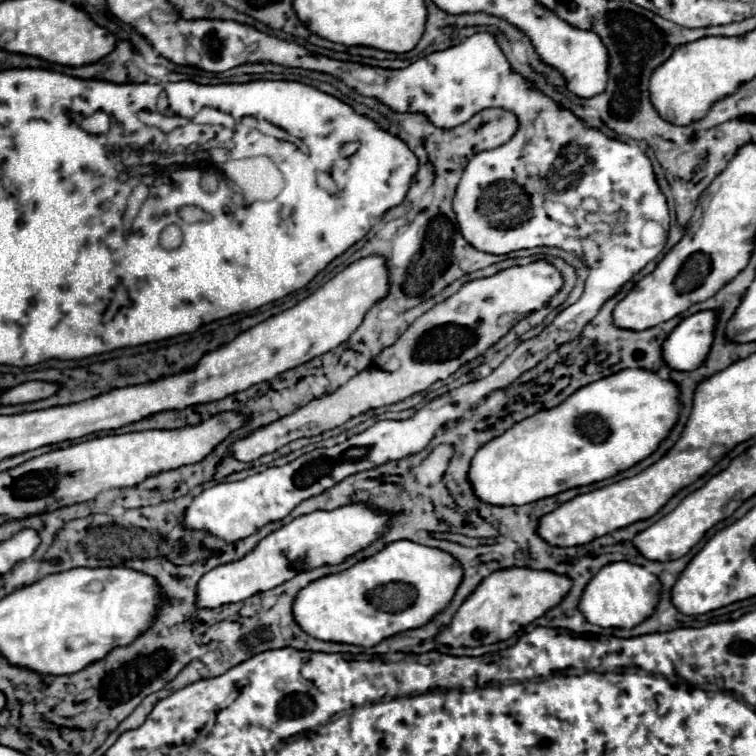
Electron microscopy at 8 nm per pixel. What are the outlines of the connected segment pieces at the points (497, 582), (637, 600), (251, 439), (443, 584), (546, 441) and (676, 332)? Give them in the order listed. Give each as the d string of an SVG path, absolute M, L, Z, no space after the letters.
M504 568L486 576L474 592L462 602L452 622L436 634L440 646L482 646L508 640L522 626L534 622L544 612L554 608L570 590L570 580L554 572L540 572L532 568Z
M612 562L600 568L600 572L586 584L578 608L590 624L602 628L632 628L652 614L658 594L660 580L652 572L632 562Z
M544 260L532 262L528 266L512 266L490 278L466 282L456 294L416 318L414 324L410 324L392 346L384 348L374 358L368 370L356 374L334 392L296 408L288 416L256 428L246 438L234 440L228 446L228 452L240 462L252 462L296 438L318 436L326 430L342 426L350 418L370 408L388 406L426 390L436 380L448 378L462 364L484 354L524 316L540 310L560 290L562 282L564 280L560 272Z
M396 540L338 574L306 584L294 598L292 616L312 638L372 648L388 636L430 622L438 608L446 608L460 582L462 568L448 552Z
M628 368L626 372L616 372L614 376L576 390L562 404L516 422L502 436L480 446L470 460L468 484L482 502L492 506L522 506L556 496L568 488L606 480L650 456L650 452L654 452L662 442L662 436L668 436L674 420L678 420L678 396L674 396L674 384L666 378L654 376L654 372Z
M712 310L696 312L684 318L662 342L664 362L676 370L698 368L698 364L706 360L706 352L710 352L714 328L716 328L716 312Z

